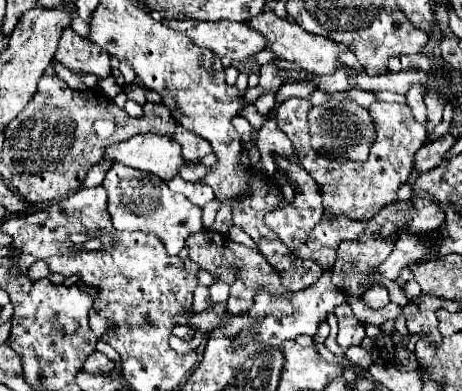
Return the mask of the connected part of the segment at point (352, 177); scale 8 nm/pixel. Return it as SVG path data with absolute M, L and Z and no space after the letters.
M290 97L278 105L276 123L296 147L304 169L318 183L324 199L324 209L332 215L348 215L352 219L364 219L364 217L372 219L382 207L396 203L398 199L396 193L410 175L414 153L426 143L426 127L414 119L410 107L398 103L384 103L384 101L374 101L368 107L370 119L376 125L376 139L370 147L370 157L364 163L360 161L338 163L336 159L328 159L312 149L310 129L306 119L310 107L312 103L308 99Z

